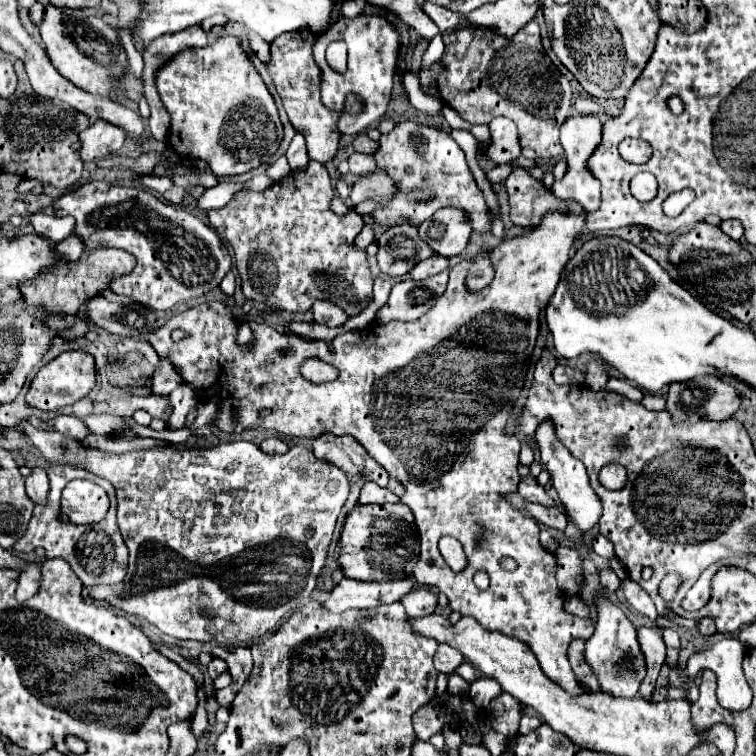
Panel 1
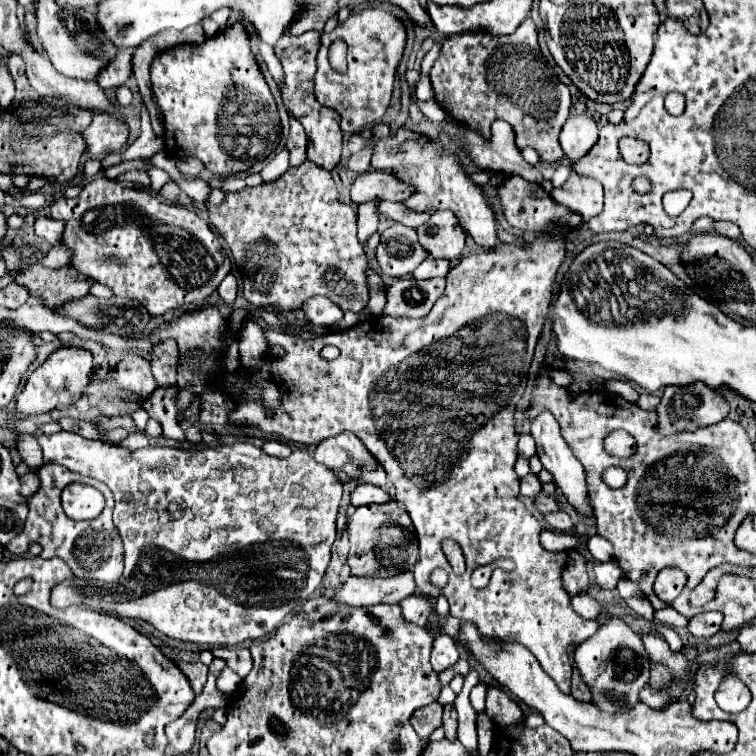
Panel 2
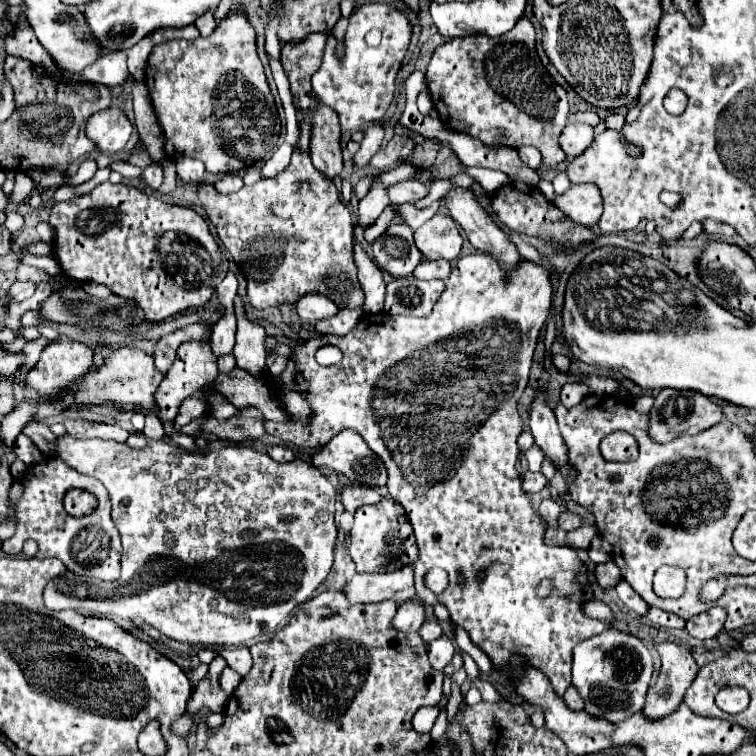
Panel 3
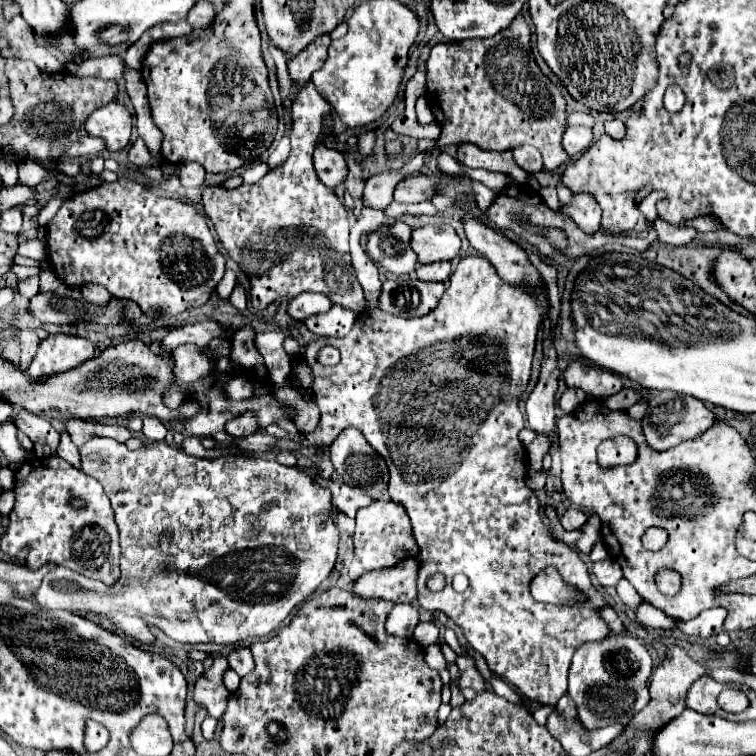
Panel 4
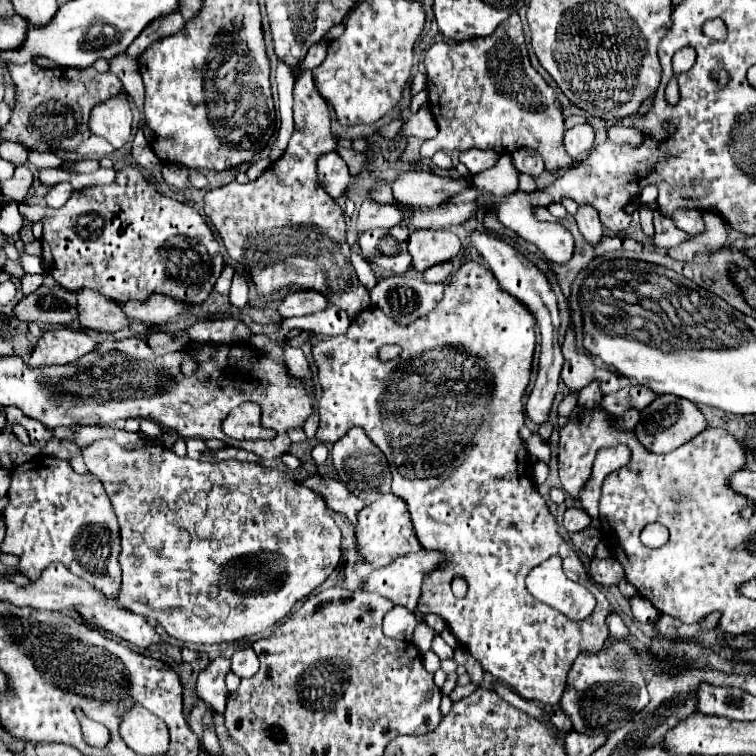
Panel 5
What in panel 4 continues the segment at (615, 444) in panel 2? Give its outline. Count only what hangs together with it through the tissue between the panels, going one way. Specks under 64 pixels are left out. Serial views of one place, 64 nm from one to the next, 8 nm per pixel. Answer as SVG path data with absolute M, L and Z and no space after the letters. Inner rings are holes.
M626 436L606 440L598 446L598 464L604 470L620 464L632 464L634 460L636 460L636 444Z

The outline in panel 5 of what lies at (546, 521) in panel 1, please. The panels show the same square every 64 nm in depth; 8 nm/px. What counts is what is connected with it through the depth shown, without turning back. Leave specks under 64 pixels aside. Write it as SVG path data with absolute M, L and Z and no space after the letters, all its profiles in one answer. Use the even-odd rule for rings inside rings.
M572 506L572 508L566 510L562 524L564 524L564 528L566 528L570 534L574 534L574 532L580 532L580 530L584 530L584 528L590 528L590 526L592 526L592 518L588 516L586 510Z

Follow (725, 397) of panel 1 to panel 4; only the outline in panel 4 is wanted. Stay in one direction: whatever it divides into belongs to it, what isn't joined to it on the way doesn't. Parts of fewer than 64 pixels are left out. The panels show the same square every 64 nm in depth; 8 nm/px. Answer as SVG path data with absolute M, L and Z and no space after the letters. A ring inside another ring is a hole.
M652 392L646 414L642 418L642 432L650 448L662 452L694 436L700 436L712 424L714 424L714 412L708 410L700 400L694 400L692 396L678 396L676 392Z

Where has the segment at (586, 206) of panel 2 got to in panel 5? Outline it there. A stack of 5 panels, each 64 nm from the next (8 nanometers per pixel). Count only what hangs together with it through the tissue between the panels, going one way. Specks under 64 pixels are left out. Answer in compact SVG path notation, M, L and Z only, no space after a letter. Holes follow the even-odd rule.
M578 208L574 218L578 222L578 228L580 228L580 234L584 236L584 240L590 246L598 246L602 240L602 224L600 224L594 208Z

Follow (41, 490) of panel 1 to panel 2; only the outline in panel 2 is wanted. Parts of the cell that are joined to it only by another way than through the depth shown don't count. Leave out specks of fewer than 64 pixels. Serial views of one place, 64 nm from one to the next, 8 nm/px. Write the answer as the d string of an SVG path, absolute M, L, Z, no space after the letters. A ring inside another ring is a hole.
M28 472L24 478L20 478L20 482L22 482L22 488L20 488L20 494L24 496L24 498L28 498L28 496L32 496L36 490L38 490L38 476L34 474L34 472Z

